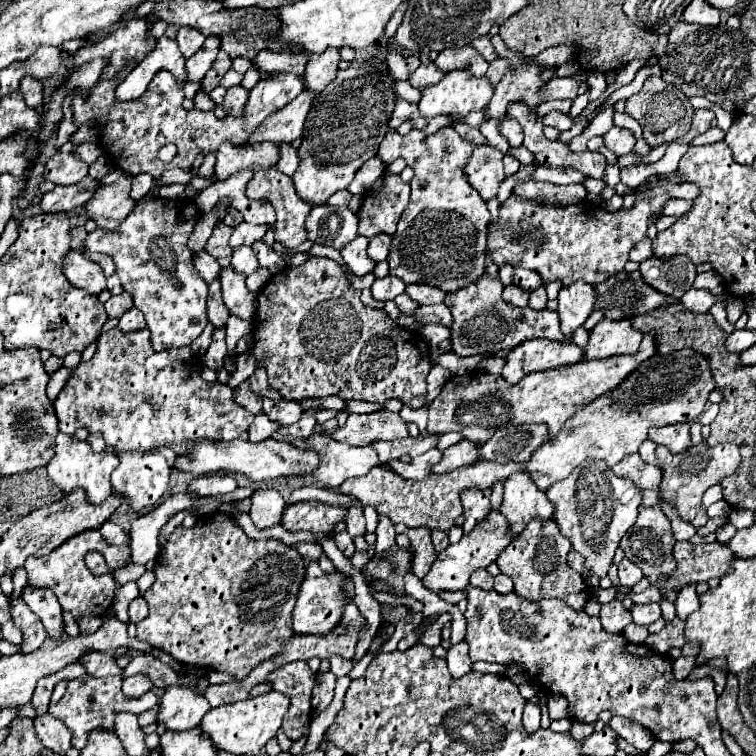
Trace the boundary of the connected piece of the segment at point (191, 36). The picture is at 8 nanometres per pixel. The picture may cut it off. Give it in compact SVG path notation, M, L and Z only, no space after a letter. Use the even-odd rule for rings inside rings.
M183 27L183 29L177 33L179 49L181 49L181 53L183 53L187 59L201 49L203 41L205 41L205 35L201 35L199 31L195 31L195 29L191 29L191 27Z

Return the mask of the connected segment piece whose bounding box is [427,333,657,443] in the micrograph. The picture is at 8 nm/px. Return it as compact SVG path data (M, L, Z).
M651 333L643 335L641 349L635 355L617 355L607 359L593 359L593 361L579 361L575 365L567 365L561 369L531 373L519 385L507 383L501 375L485 375L485 373L467 373L461 377L451 377L441 393L435 397L429 409L429 423L427 433L449 433L459 431L465 439L473 443L485 443L491 439L495 429L507 425L531 425L531 423L545 423L549 427L549 439L563 429L565 421L575 415L579 407L591 403L599 395L615 391L619 383L631 375L643 361L651 359L657 353L657 339Z

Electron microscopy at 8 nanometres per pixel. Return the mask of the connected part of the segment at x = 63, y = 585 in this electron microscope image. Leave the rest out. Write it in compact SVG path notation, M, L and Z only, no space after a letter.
M87 529L87 531L77 533L75 537L67 539L61 547L57 547L49 555L27 559L27 563L25 563L27 579L29 579L29 583L33 587L49 587L49 589L53 589L55 595L57 595L57 599L59 599L59 603L61 603L63 611L71 611L75 617L79 617L79 615L97 615L97 617L103 617L103 615L107 615L111 611L117 583L115 583L115 579L111 575L95 577L87 569L85 555L89 551L101 553L111 569L121 567L123 563L127 563L131 559L131 549L127 545L119 545L119 547L117 545L109 545L97 529Z

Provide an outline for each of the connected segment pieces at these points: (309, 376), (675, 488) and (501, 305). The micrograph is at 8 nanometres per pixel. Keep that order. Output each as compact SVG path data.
M311 257L297 269L285 269L273 275L257 299L257 319L253 321L253 345L249 351L257 359L257 367L265 367L269 387L289 401L337 395L345 401L357 399L371 403L401 399L411 409L423 407L427 373L431 369L427 341L421 333L399 327L383 309L363 305L359 297L361 291L351 287L351 281L331 259Z
M707 443L701 445L691 445L683 455L673 455L667 447L657 447L657 459L663 467L663 481L659 485L661 489L661 499L663 501L671 501L677 509L679 515L689 521L695 527L703 527L707 523L707 511L701 505L701 497L703 493L717 485L721 481L721 477L731 477L741 463L741 455L739 455L739 447L735 443L725 443L725 445L715 445L715 447L707 447Z
M487 271L483 279L477 279L475 283L469 283L467 287L461 287L459 291L453 291L445 297L445 305L451 309L453 323L451 323L451 351L459 357L471 357L471 355L483 355L483 353L499 353L503 349L513 349L519 343L535 337L543 337L549 341L569 341L579 347L587 345L589 331L577 329L575 333L563 335L559 329L559 315L557 311L533 311L531 307L513 307L511 303L505 303L503 297L503 283L497 277L491 277Z

